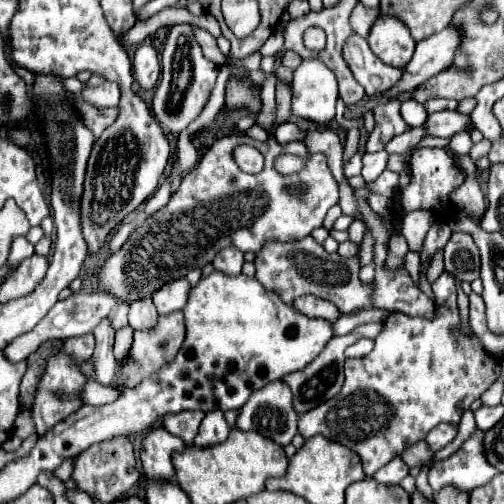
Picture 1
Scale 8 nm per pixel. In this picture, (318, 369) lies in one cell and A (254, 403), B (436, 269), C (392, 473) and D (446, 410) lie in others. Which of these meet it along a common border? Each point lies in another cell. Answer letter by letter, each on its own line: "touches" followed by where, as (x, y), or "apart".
A: touches (291, 396)
B: apart
C: apart
D: touches (325, 401)

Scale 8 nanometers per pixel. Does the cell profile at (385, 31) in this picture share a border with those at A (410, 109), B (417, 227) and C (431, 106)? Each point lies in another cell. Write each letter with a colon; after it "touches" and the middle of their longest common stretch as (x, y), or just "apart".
A: apart
B: apart
C: apart

